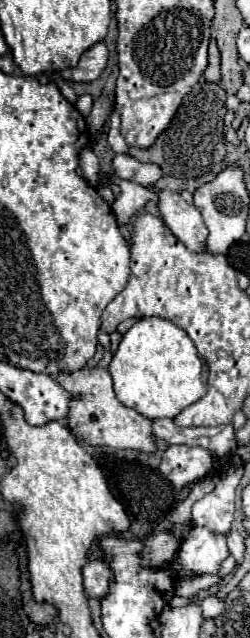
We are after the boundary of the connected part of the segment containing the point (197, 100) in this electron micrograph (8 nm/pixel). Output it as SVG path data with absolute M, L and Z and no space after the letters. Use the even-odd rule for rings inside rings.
M201 78L183 98L177 114L171 120L171 126L159 134L155 144L149 148L131 148L129 154L139 162L159 164L163 174L175 178L199 178L213 172L227 156L223 136L223 118L227 114L225 98L227 96L219 88L219 84L211 84Z

